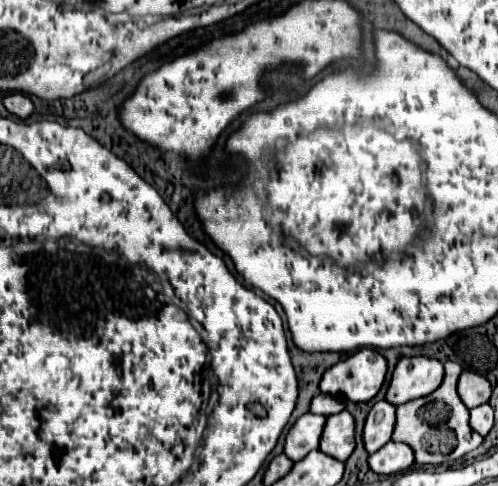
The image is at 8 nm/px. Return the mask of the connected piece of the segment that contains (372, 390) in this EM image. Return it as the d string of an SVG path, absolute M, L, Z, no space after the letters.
M362 348L344 362L328 368L320 382L320 390L342 400L368 402L382 388L386 372L388 360L372 348Z

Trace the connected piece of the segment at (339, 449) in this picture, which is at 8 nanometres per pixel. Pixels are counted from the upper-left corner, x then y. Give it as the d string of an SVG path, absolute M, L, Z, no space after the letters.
M340 412L334 416L328 416L324 434L320 438L320 450L328 456L334 456L342 462L350 458L354 452L354 418L350 412Z

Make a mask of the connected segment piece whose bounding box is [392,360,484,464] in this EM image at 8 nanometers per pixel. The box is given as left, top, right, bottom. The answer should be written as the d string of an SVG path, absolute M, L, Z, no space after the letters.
M448 360L444 362L444 382L440 384L438 390L434 390L428 396L410 400L402 406L396 408L396 428L392 440L396 442L406 442L414 454L418 464L442 464L446 460L456 460L462 458L464 454L472 452L482 444L482 436L470 428L468 422L468 408L464 408L458 392L456 392L456 382L462 372L462 366Z

